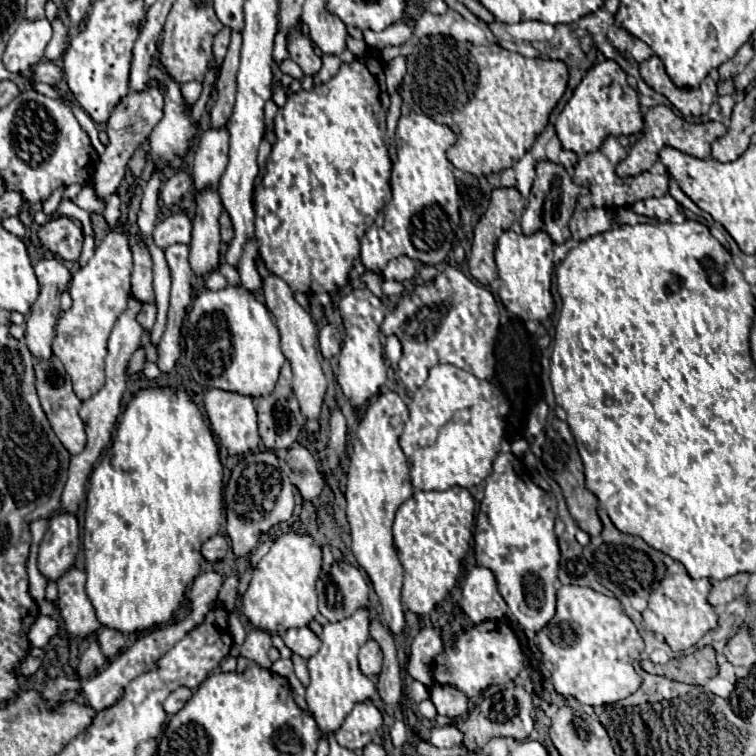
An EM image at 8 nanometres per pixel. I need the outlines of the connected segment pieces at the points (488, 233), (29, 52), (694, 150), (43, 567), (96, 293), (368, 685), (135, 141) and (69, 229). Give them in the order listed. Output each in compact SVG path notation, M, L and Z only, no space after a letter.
M494 188L494 192L491 193L488 209L478 222L478 226L474 228L471 252L467 257L469 273L480 284L488 286L498 276L494 259L497 240L505 231L504 228L510 228L510 224L520 218L524 208L526 208L526 198L516 188Z
M22 20L18 30L8 40L4 52L4 66L14 74L26 74L44 56L44 48L52 38L52 26L48 20Z
M657 105L650 108L644 115L643 121L642 137L632 146L628 156L616 166L616 174L622 176L622 178L636 176L640 172L650 170L652 164L658 160L659 152L664 146L672 146L672 148L676 148L680 152L686 152L690 156L696 156L696 158L710 158L712 143L727 132L724 124L718 121L707 123L686 122L673 109L665 105Z
M56 514L50 520L46 536L38 552L38 570L50 582L58 582L76 560L78 552L78 522L74 514Z
M112 228L106 238L96 246L94 256L88 260L88 264L72 276L72 308L60 316L52 348L64 364L66 374L72 378L74 394L80 400L88 400L104 384L106 342L118 316L126 310L130 294L130 272L132 252L128 248L128 232Z
M364 608L358 610L352 618L346 618L342 622L334 622L334 624L328 622L320 636L322 640L320 650L308 660L310 684L306 692L306 704L318 724L322 738L334 734L342 726L342 720L348 716L348 712L356 704L366 702L376 692L374 682L360 672L358 658L356 658L360 646L366 644L366 640L370 638L368 626L370 626L370 618Z
M146 88L146 92L128 92L128 96L124 96L118 102L118 108L114 108L110 120L108 120L108 138L110 144L106 146L104 154L100 156L100 162L96 166L96 174L94 174L94 192L100 198L108 198L116 192L118 184L124 180L126 174L126 164L130 160L130 156L134 154L134 150L142 144L146 144L146 140L150 138L150 128L154 128L154 124L158 124L158 120L162 118L162 90L160 88Z
M56 218L44 224L38 232L42 246L62 260L78 260L82 252L82 230L70 218Z

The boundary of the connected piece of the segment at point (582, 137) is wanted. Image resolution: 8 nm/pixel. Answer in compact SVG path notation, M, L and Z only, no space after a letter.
M606 60L596 64L582 78L572 98L560 112L556 120L556 134L562 142L562 148L584 156L602 146L606 136L630 136L642 132L642 112L638 102L638 92L626 82L624 70L614 62Z

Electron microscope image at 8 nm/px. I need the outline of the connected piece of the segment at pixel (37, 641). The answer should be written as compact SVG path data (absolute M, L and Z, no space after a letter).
M40 616L32 628L30 628L30 634L28 634L28 640L30 640L30 646L36 646L36 648L42 648L44 644L48 644L48 640L56 634L58 630L58 622L50 616Z

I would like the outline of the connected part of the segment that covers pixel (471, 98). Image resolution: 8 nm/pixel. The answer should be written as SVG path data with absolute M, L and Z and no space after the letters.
M436 36L428 46L414 46L414 52L406 58L408 72L398 86L402 100L414 112L424 112L432 120L452 128L456 134L456 144L448 150L448 160L458 170L470 172L474 176L484 176L516 166L516 162L531 149L536 136L546 128L548 116L562 98L568 82L568 68L562 60L524 58L518 52L500 48L498 44L474 46L470 42L456 42L448 36Z

